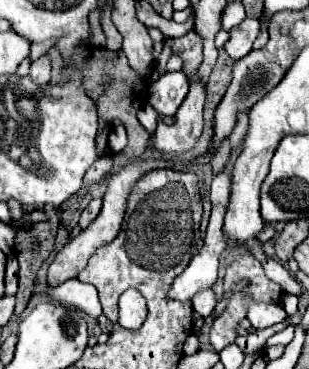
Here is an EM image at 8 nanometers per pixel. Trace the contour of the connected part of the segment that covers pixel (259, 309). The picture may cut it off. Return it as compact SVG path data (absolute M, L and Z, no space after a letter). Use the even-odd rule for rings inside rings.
M249 300L247 318L249 318L253 328L261 330L261 328L269 328L269 326L273 326L277 322L283 322L287 318L287 314L279 304L265 304L265 302Z

